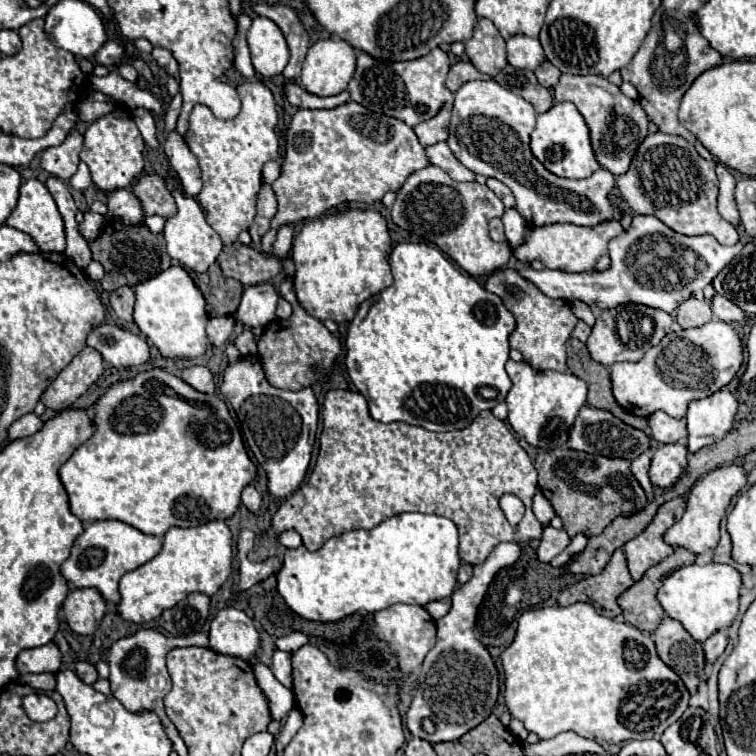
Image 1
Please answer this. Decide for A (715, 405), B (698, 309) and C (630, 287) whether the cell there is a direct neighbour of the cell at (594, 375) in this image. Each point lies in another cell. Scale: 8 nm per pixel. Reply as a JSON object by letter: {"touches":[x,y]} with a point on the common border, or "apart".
{"A":"apart","B":"apart","C":"apart"}

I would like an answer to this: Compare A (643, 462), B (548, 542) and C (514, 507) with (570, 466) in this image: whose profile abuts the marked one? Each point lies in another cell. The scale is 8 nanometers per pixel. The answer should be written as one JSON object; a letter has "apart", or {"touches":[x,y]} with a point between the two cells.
{"A":{"touches":[636,478]},"B":{"touches":[567,533]},"C":"apart"}

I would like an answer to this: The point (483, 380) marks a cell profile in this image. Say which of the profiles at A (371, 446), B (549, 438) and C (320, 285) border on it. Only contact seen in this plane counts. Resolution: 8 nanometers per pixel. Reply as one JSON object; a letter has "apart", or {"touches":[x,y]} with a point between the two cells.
{"A":{"touches":[414,424]},"B":{"touches":[510,380]},"C":{"touches":[381,290]}}

